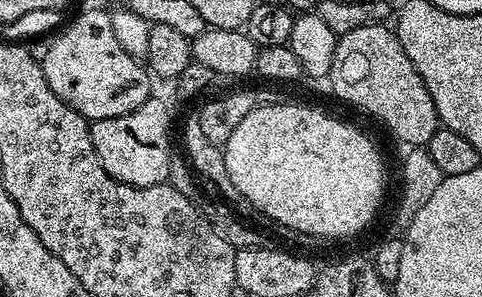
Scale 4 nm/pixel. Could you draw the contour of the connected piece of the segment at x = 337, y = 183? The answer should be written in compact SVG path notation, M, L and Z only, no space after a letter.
M286 102L281 105L261 105L247 114L238 123L233 134L229 135L229 140L222 147L225 158L225 170L233 182L233 186L239 192L240 197L248 200L257 211L263 216L268 216L271 222L281 226L289 226L295 232L305 234L317 234L323 238L333 238L337 242L343 242L346 236L355 236L362 228L367 228L371 224L371 219L375 216L375 211L379 208L379 203L383 200L383 160L379 157L379 152L375 149L375 144L363 132L358 132L351 124L346 124L343 120L338 120L335 116L330 116L327 112L322 112L319 108L310 108L307 104L292 104Z

